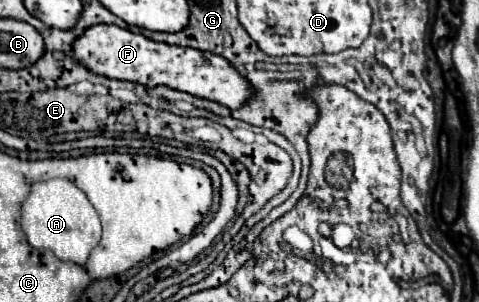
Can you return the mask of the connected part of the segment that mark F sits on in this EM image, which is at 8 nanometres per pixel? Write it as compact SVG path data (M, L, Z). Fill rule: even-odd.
M99 23L99 25L87 27L73 41L71 53L79 65L87 67L95 75L141 83L147 89L157 85L167 85L171 89L185 91L195 97L221 103L229 109L237 109L251 95L249 83L223 57L213 53L203 53L199 49L185 49L185 47L173 47L167 43L155 43L143 37L141 33L131 33L129 29L121 29L117 25Z

